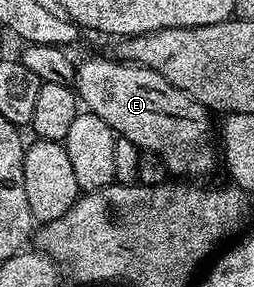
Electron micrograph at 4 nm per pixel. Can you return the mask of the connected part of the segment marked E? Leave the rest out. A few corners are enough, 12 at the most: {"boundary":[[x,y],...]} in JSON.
{"boundary":[[127,58],[74,68],[79,103],[169,173],[216,168],[209,109]]}

